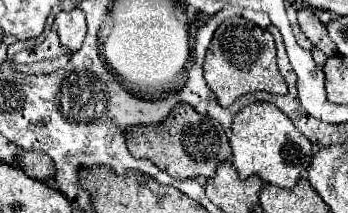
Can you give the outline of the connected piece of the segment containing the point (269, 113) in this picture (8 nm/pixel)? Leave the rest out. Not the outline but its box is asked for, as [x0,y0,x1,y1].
[231,102,311,188]

